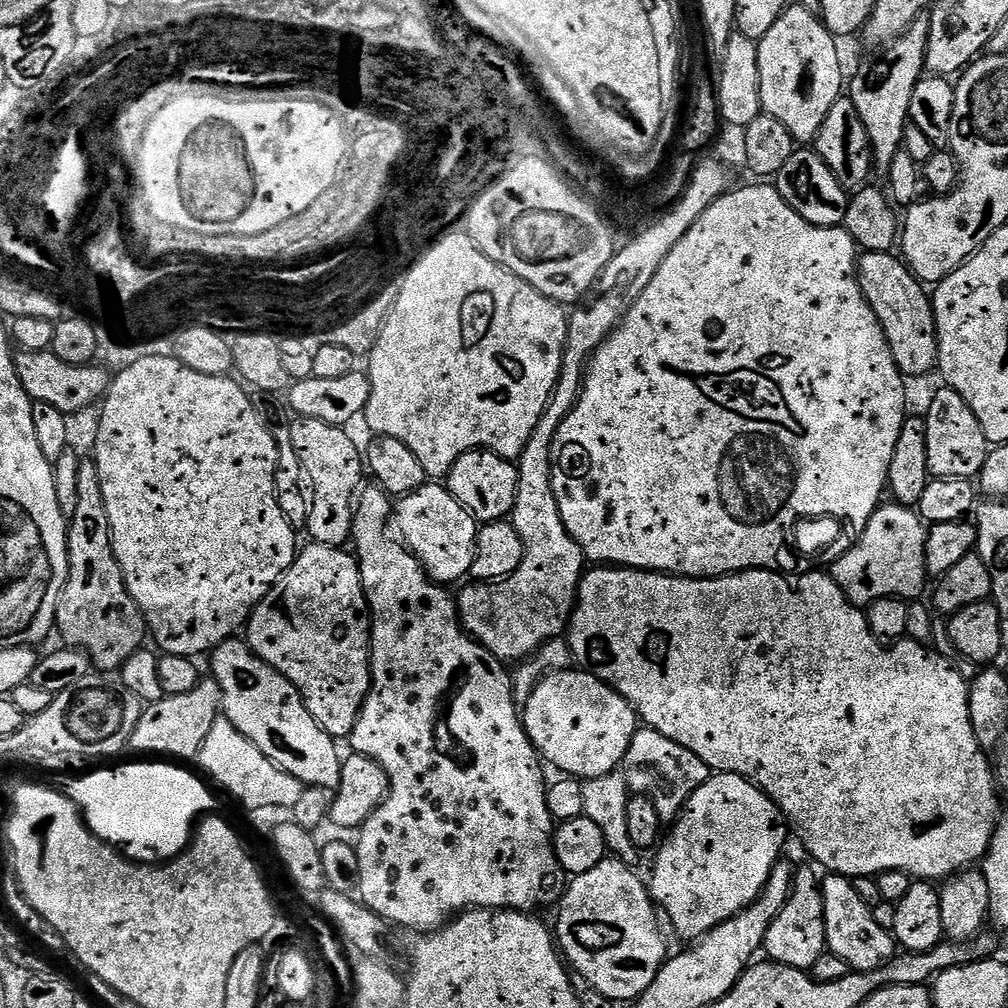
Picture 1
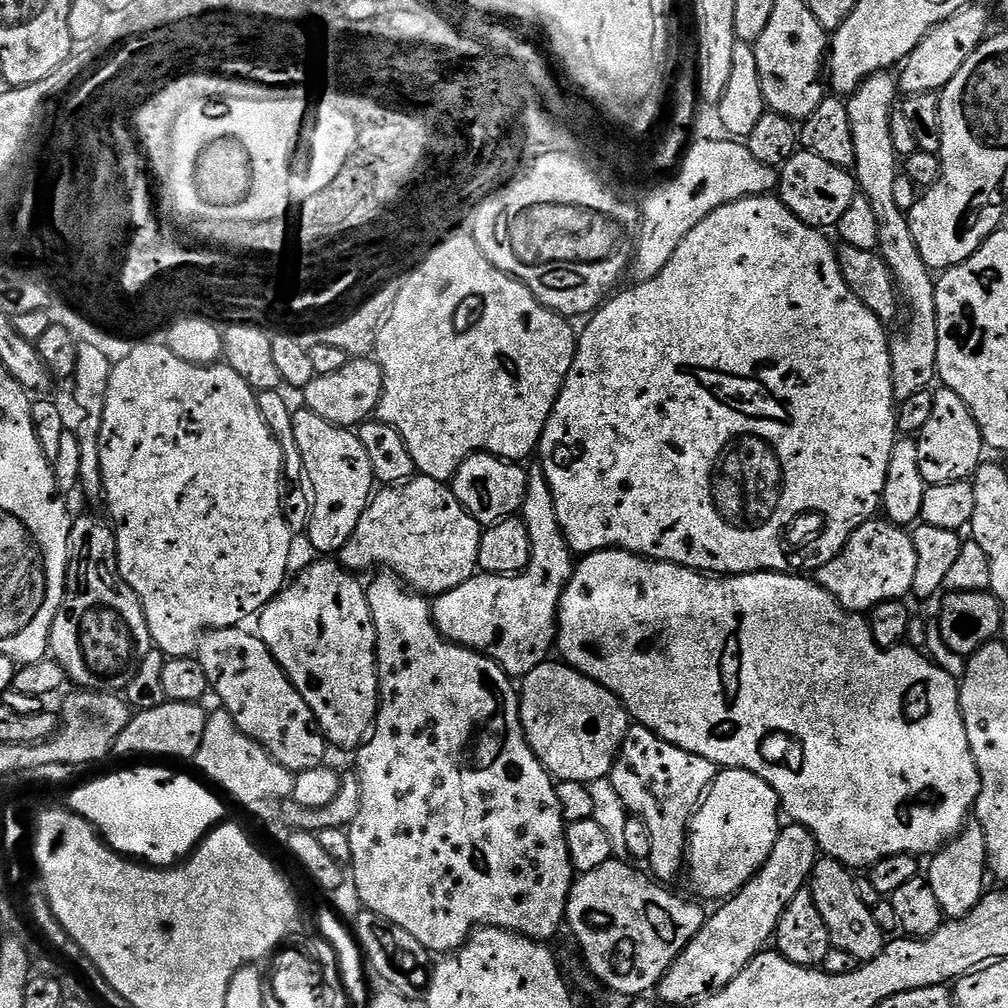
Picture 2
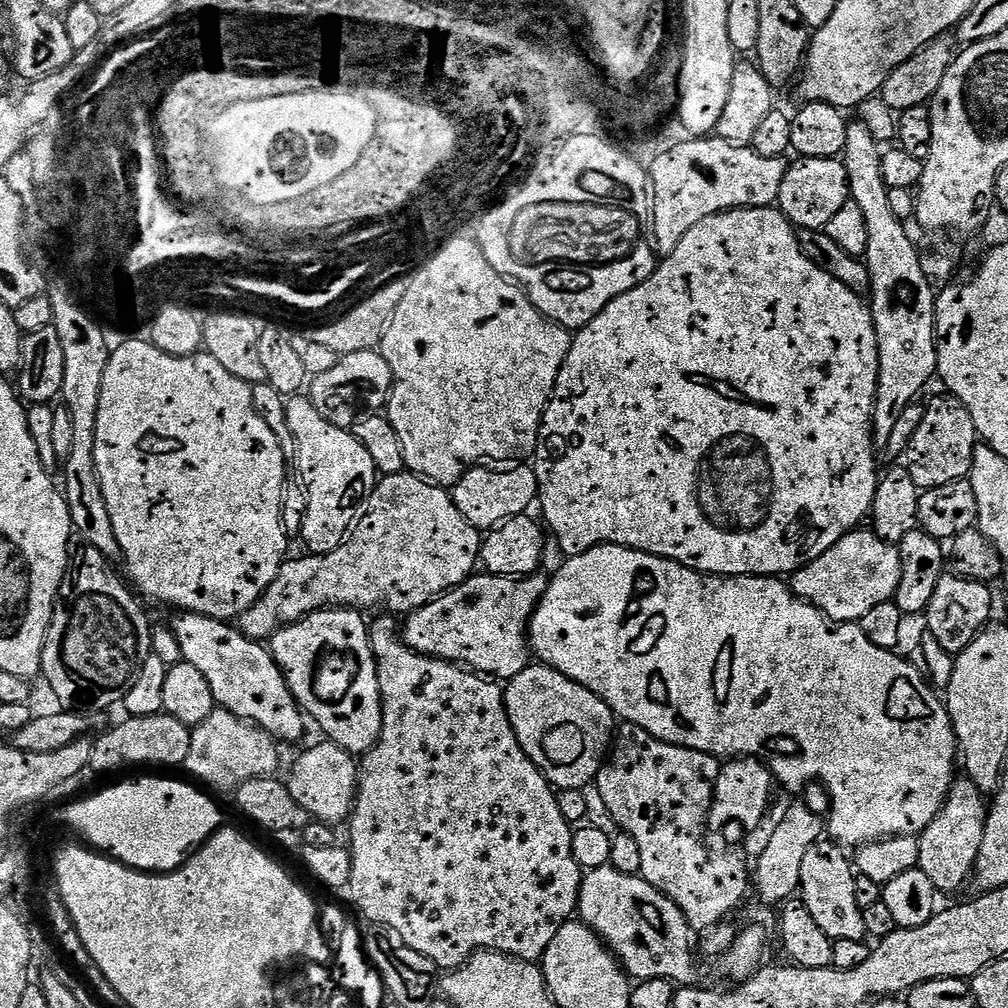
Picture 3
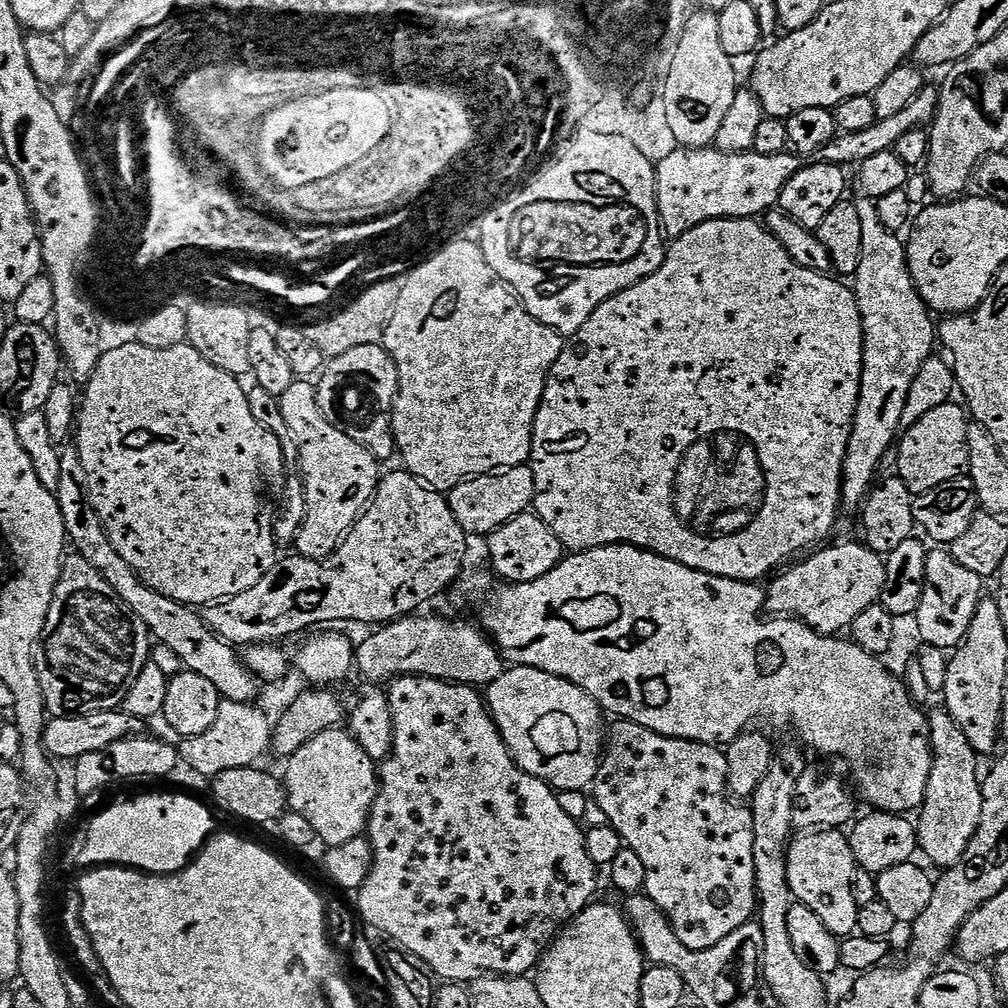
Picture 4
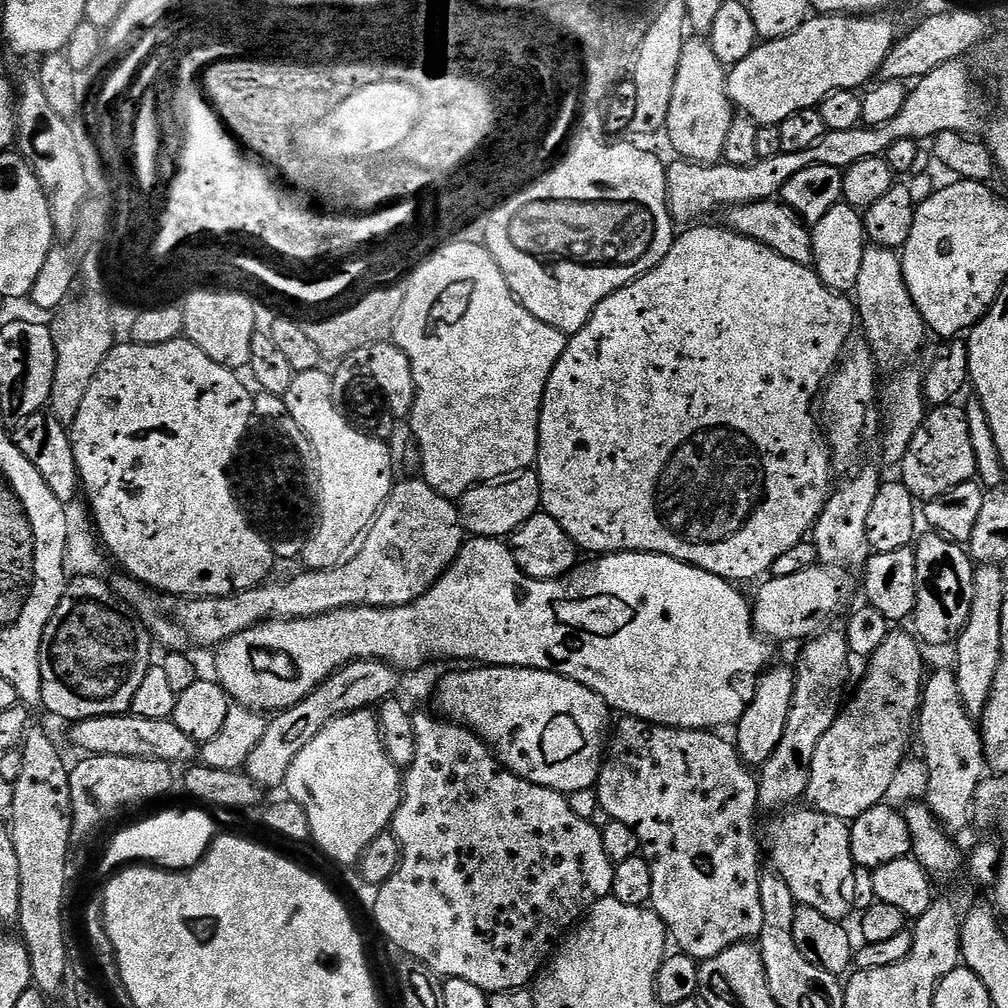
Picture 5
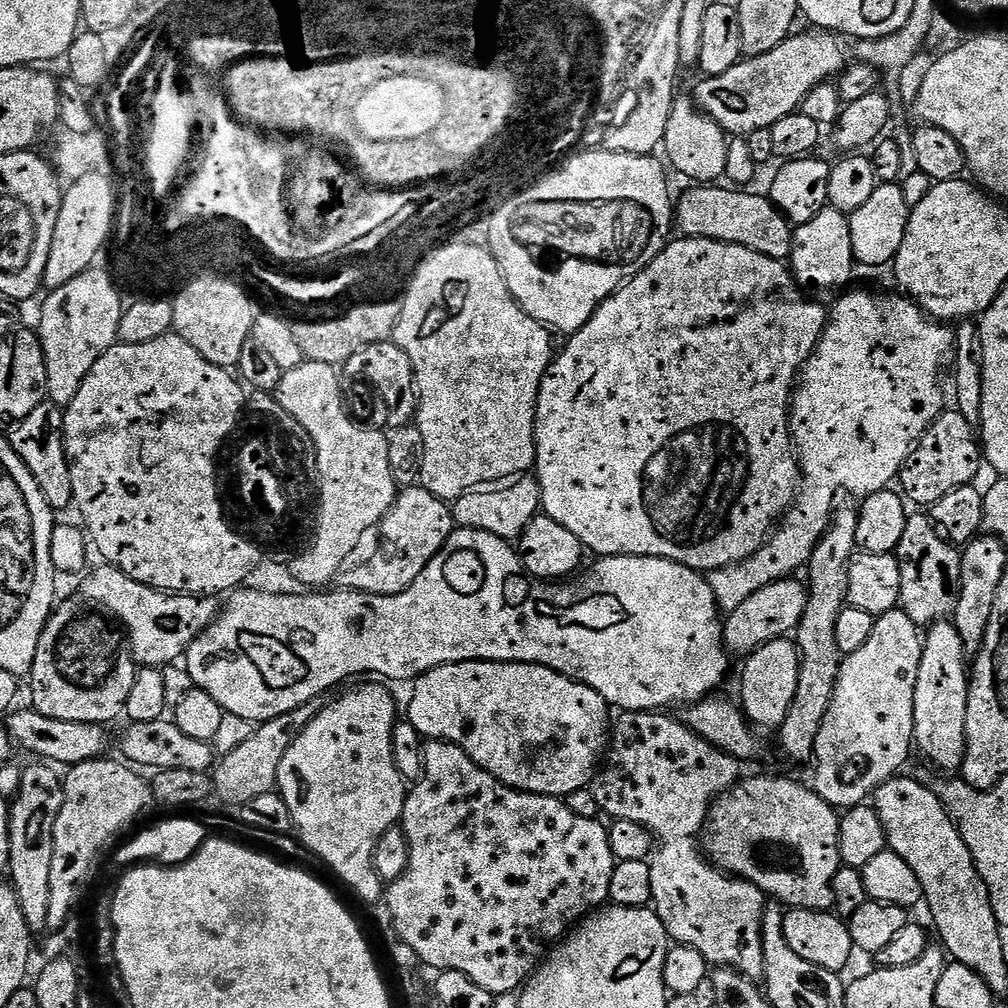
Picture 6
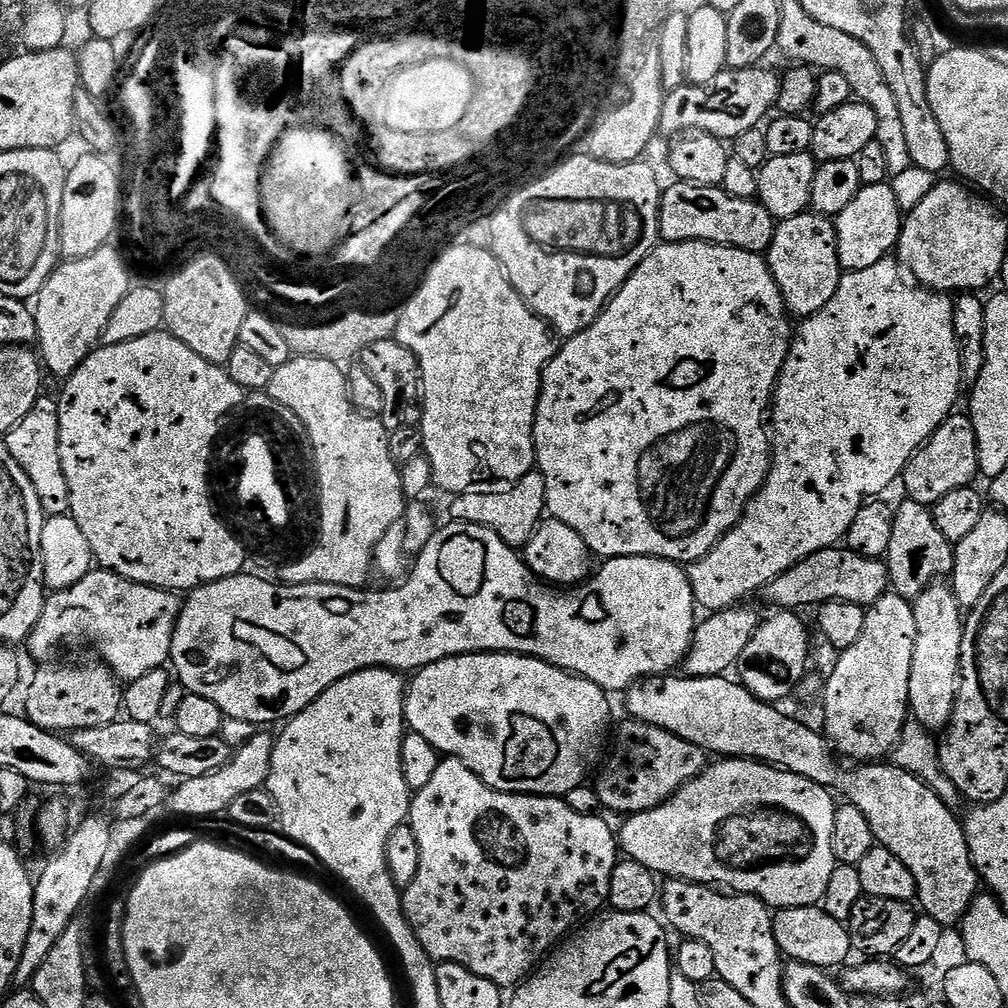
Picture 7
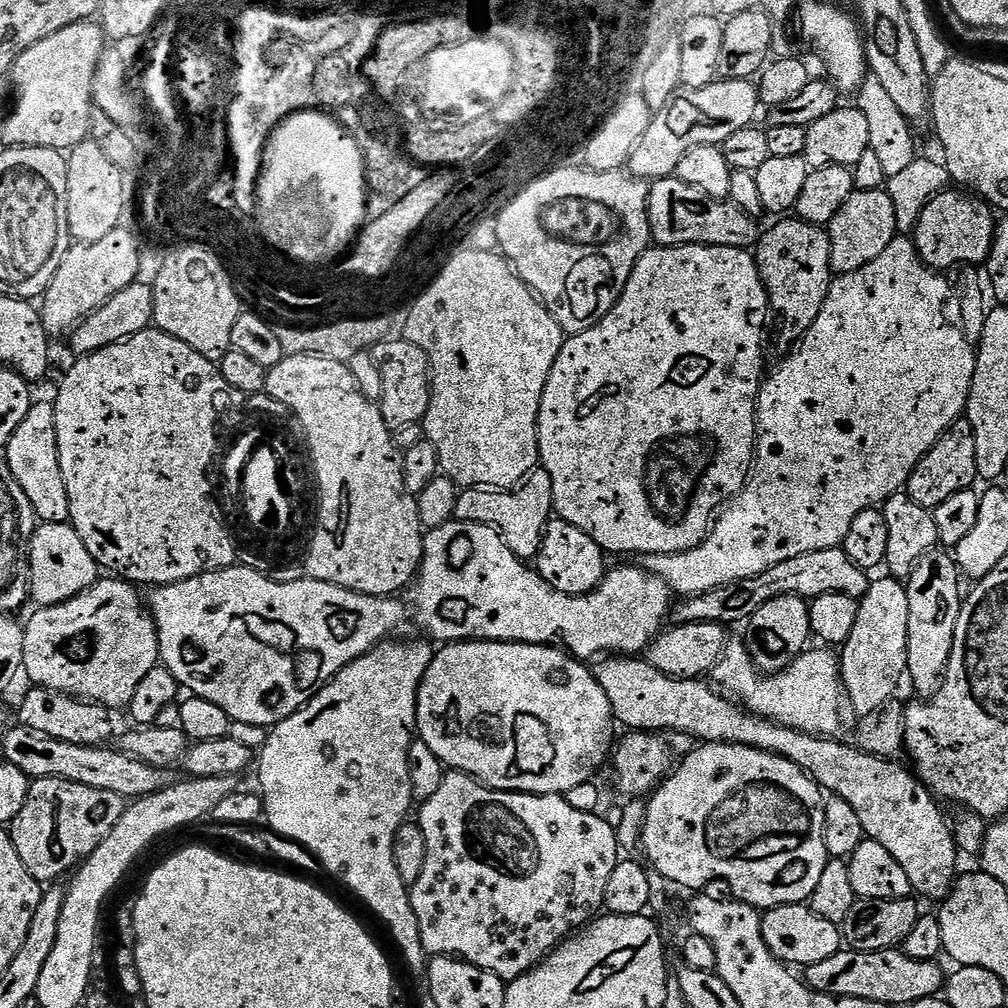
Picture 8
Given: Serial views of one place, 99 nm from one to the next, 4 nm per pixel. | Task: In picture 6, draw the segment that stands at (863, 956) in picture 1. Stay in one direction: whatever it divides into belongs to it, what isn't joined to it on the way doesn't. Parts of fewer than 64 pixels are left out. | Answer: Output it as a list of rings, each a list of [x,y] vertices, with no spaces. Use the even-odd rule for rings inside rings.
[[[752,776],[749,780],[747,778],[741,779],[735,788],[729,788],[723,796],[713,803],[706,817],[706,832],[707,835],[702,840],[703,851],[709,861],[715,864],[720,871],[739,876],[742,880],[748,880],[754,886],[758,886],[765,897],[771,898],[789,909],[809,908],[815,912],[826,912],[833,907],[832,879],[834,874],[838,874],[838,870],[842,866],[840,859],[840,816],[837,809],[831,808],[809,785],[807,788],[806,785],[799,784],[796,780],[787,780],[784,776]]]

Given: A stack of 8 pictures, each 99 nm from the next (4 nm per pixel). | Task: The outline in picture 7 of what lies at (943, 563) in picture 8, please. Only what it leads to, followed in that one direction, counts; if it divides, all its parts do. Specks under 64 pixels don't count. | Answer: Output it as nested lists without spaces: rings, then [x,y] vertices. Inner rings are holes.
[[[937,582],[918,597],[914,602],[914,622],[918,626],[918,638],[914,650],[914,666],[910,666],[908,707],[911,715],[919,718],[920,725],[936,730],[936,727],[941,727],[942,722],[951,720],[956,705],[964,637],[965,617],[960,603],[956,601],[956,595],[947,583]]]

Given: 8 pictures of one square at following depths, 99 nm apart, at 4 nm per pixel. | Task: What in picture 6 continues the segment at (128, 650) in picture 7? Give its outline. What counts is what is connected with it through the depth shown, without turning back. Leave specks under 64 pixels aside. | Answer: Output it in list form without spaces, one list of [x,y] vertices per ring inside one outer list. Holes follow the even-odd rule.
[[[111,566],[96,568],[87,573],[88,581],[84,584],[83,595],[91,603],[107,610],[126,629],[128,643],[132,645],[132,656],[137,665],[146,668],[163,669],[164,664],[172,664],[183,657],[188,648],[205,632],[216,620],[218,615],[218,600],[216,596],[193,596],[191,594],[177,594],[175,592],[159,592],[157,588],[146,586],[142,582],[134,582],[122,570]]]

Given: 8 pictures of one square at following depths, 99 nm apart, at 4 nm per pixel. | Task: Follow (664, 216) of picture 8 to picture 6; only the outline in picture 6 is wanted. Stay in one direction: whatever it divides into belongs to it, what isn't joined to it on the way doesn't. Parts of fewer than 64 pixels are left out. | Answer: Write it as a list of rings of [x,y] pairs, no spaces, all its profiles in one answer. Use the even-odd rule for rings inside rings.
[[[692,186],[674,204],[674,224],[681,237],[706,238],[723,244],[741,244],[758,254],[787,261],[792,255],[793,225],[767,195],[751,196],[732,186]]]

